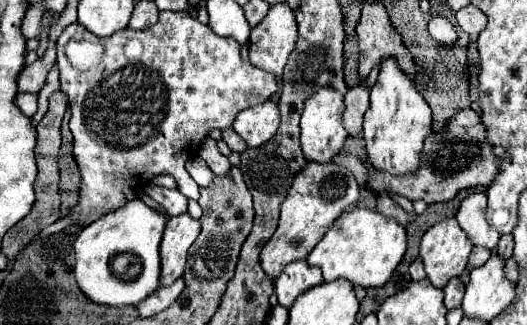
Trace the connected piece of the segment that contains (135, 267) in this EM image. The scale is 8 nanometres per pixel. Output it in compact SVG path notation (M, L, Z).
M141 199L105 213L87 225L75 239L75 277L81 291L101 305L139 305L159 287L159 243L167 219L147 207Z

